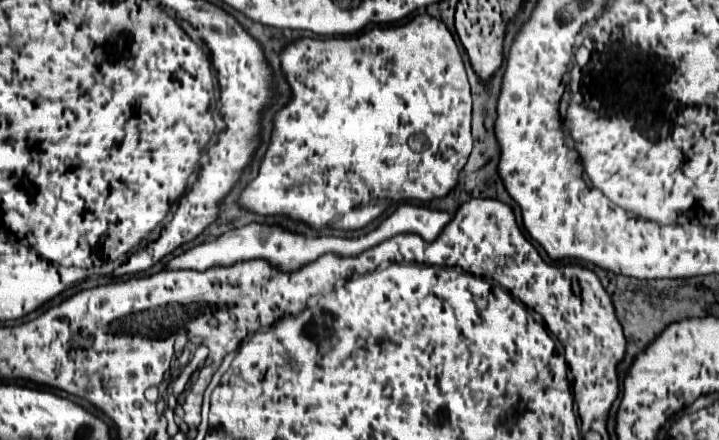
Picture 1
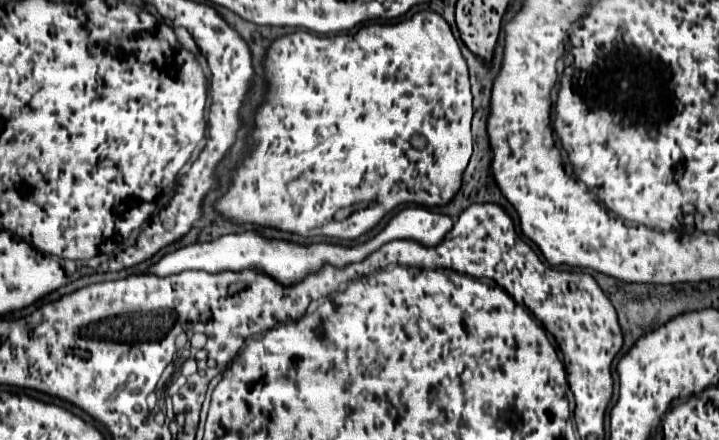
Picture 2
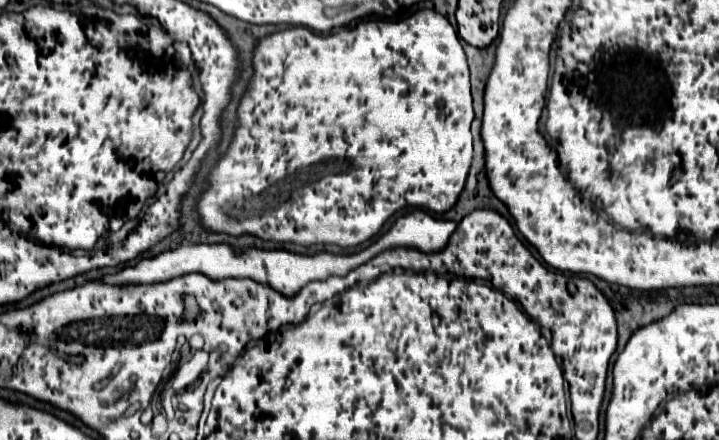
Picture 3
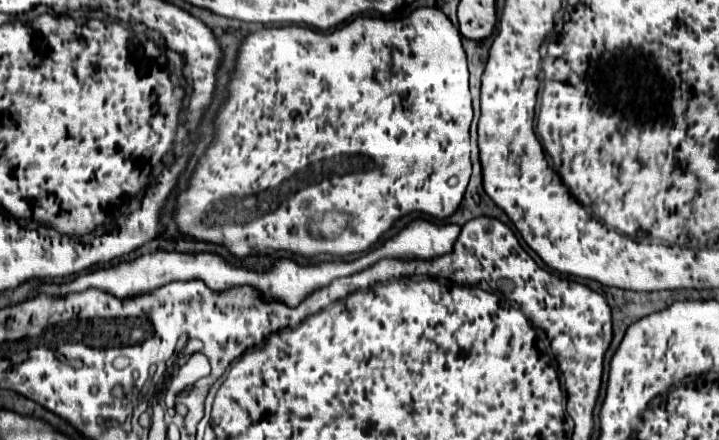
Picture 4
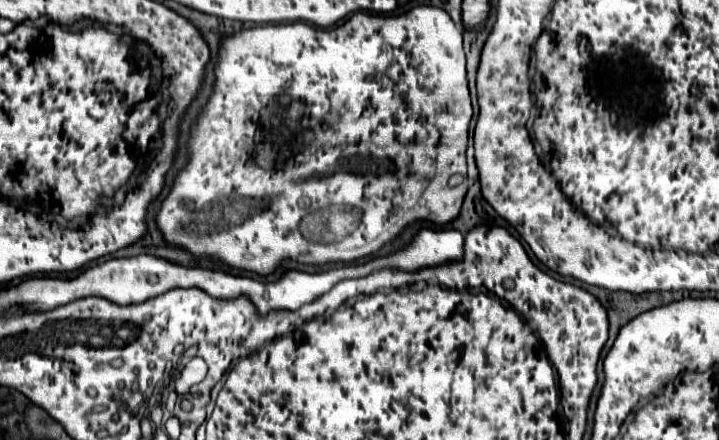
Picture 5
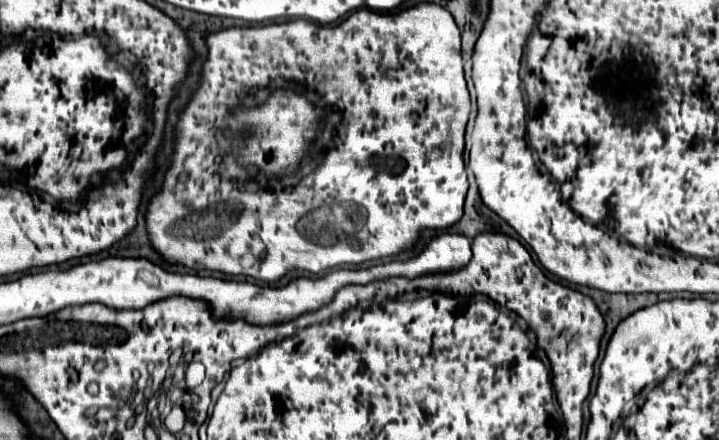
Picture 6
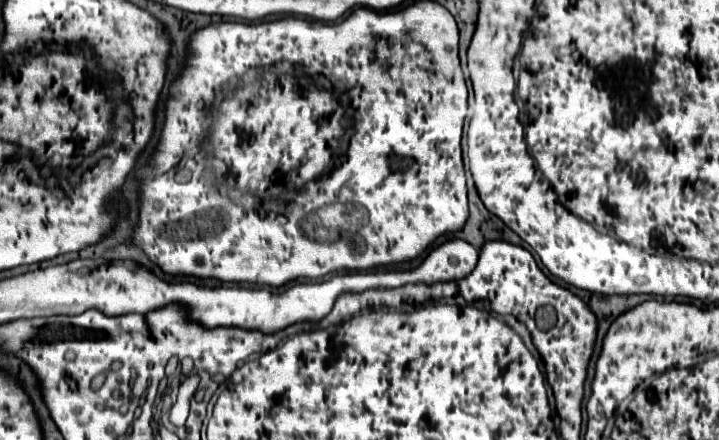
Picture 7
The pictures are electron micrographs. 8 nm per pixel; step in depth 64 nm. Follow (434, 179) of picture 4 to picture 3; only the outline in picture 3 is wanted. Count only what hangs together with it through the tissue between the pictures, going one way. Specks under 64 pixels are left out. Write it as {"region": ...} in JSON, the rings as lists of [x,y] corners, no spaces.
{"region":[[[418,10],[416,14],[412,14],[410,18],[404,18],[400,22],[390,22],[384,19],[366,19],[362,20],[366,22],[359,22],[356,28],[346,28],[346,30],[340,30],[336,34],[314,34],[310,32],[308,28],[290,28],[290,30],[282,30],[282,32],[276,32],[276,34],[270,34],[266,38],[262,38],[254,50],[254,78],[252,78],[252,84],[246,92],[246,96],[242,98],[242,104],[238,108],[238,118],[240,118],[240,126],[236,130],[236,136],[226,152],[226,156],[218,162],[218,166],[214,168],[212,172],[212,186],[204,192],[204,196],[200,198],[200,214],[202,214],[202,224],[208,228],[208,230],[214,230],[214,232],[226,232],[230,236],[240,236],[240,234],[254,234],[254,236],[260,236],[264,240],[274,240],[274,242],[294,242],[294,244],[302,244],[302,246],[310,246],[310,244],[338,244],[342,248],[348,248],[348,246],[356,246],[364,240],[368,240],[370,236],[374,236],[382,224],[392,216],[396,214],[398,210],[402,208],[412,208],[412,206],[418,206],[418,208],[428,208],[432,212],[446,212],[448,208],[454,206],[454,202],[458,200],[458,194],[462,192],[464,188],[464,182],[466,182],[466,174],[468,174],[468,168],[470,168],[470,158],[472,158],[472,136],[470,136],[470,122],[474,118],[474,112],[472,112],[472,96],[470,96],[470,76],[468,76],[468,64],[466,64],[466,56],[464,56],[464,50],[460,46],[460,40],[458,40],[458,34],[454,32],[452,24],[438,12],[434,10]]]}

